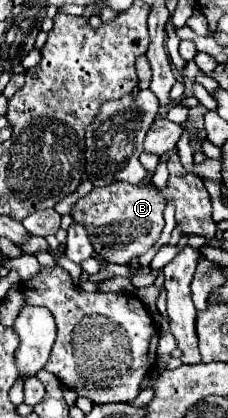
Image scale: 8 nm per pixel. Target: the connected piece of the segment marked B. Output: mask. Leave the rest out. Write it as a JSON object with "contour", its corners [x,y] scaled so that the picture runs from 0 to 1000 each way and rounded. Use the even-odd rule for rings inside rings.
{"contour":[[[487,435],[478,445],[408,450],[390,464],[355,469],[311,498],[311,522],[382,550],[390,574],[443,617],[487,632],[557,632],[689,584],[724,545],[715,502],[724,474],[671,440]]]}

